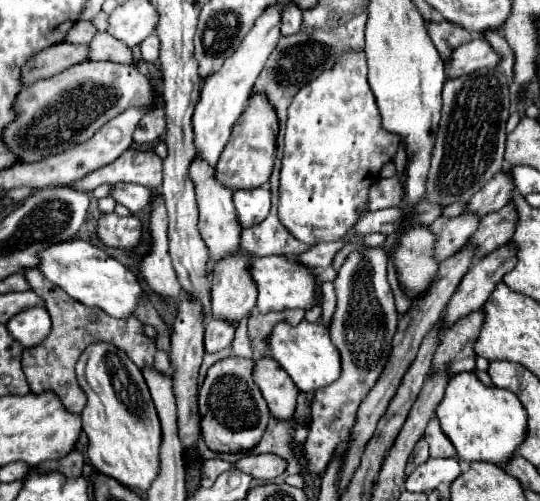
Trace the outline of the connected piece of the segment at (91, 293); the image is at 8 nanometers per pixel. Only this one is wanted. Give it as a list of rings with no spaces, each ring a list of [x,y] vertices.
[[[66,240],[52,244],[38,252],[38,270],[58,288],[62,288],[66,294],[70,294],[74,300],[100,308],[108,312],[114,318],[126,318],[134,314],[138,306],[138,298],[142,292],[142,286],[138,278],[116,258],[112,258],[102,248],[86,242],[86,240]]]

